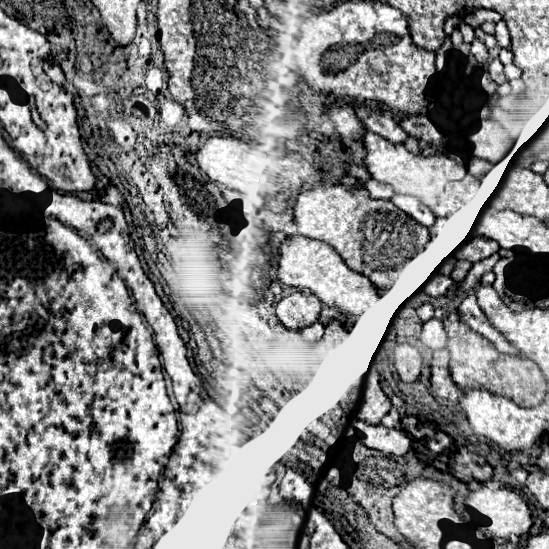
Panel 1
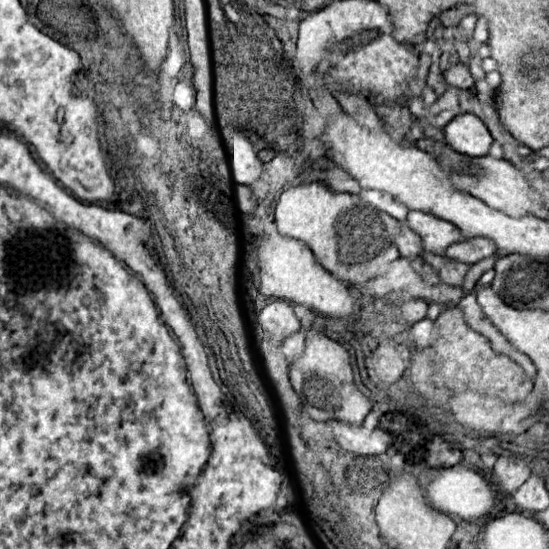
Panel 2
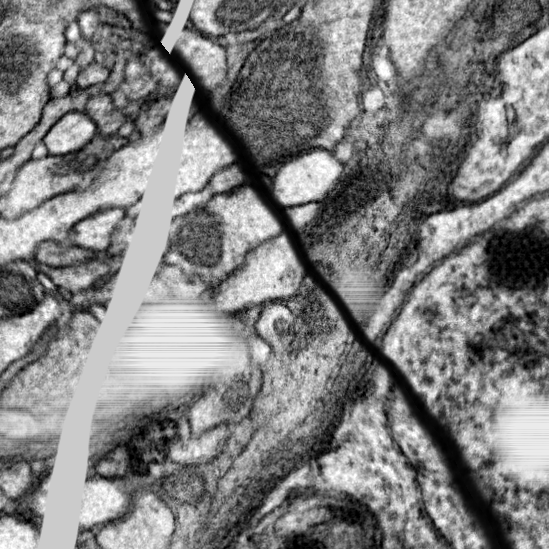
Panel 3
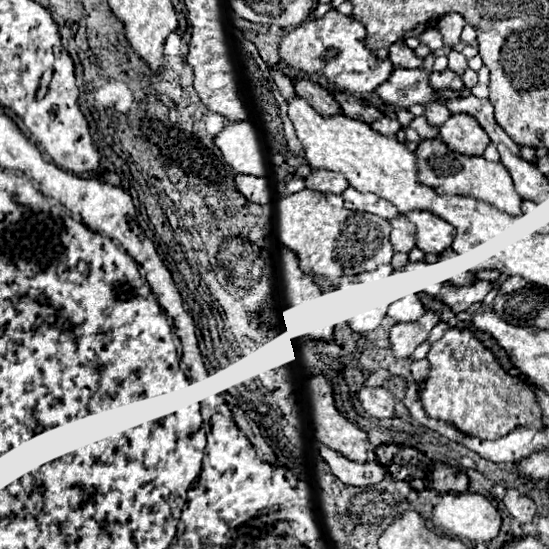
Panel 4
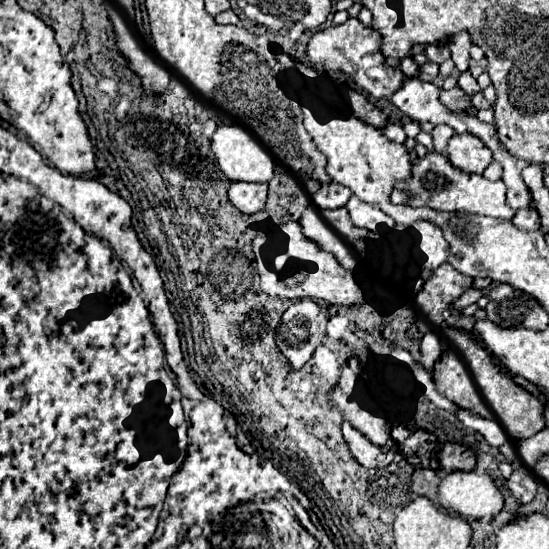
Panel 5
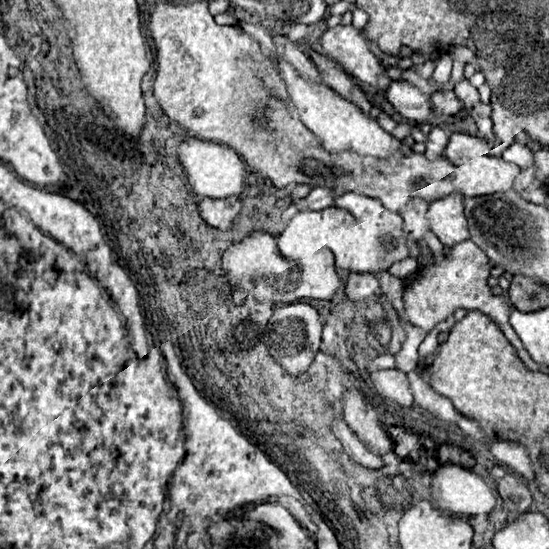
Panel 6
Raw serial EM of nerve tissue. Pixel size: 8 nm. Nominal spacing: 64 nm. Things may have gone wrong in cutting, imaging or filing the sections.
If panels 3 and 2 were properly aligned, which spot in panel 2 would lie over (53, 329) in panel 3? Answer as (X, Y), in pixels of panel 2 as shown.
(484, 323)

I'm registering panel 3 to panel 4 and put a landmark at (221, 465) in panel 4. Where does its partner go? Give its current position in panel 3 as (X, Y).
(382, 448)

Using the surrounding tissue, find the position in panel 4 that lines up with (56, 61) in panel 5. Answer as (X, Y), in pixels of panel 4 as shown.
(48, 45)

